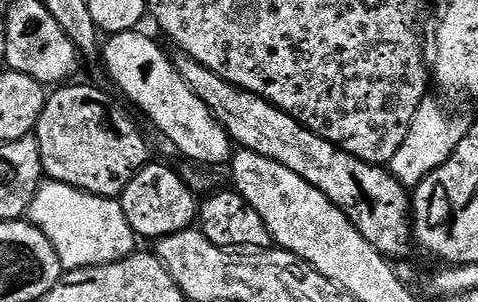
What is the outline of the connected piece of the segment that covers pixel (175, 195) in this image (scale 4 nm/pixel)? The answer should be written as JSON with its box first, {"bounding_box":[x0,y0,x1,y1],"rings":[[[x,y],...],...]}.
{"bounding_box":[120,166,199,240],"rings":[[[169,166],[145,167],[129,181],[127,188],[121,193],[120,203],[127,216],[127,224],[131,224],[138,239],[156,240],[166,238],[175,232],[190,229],[199,218],[199,202],[194,191],[180,173],[176,174]]]}

